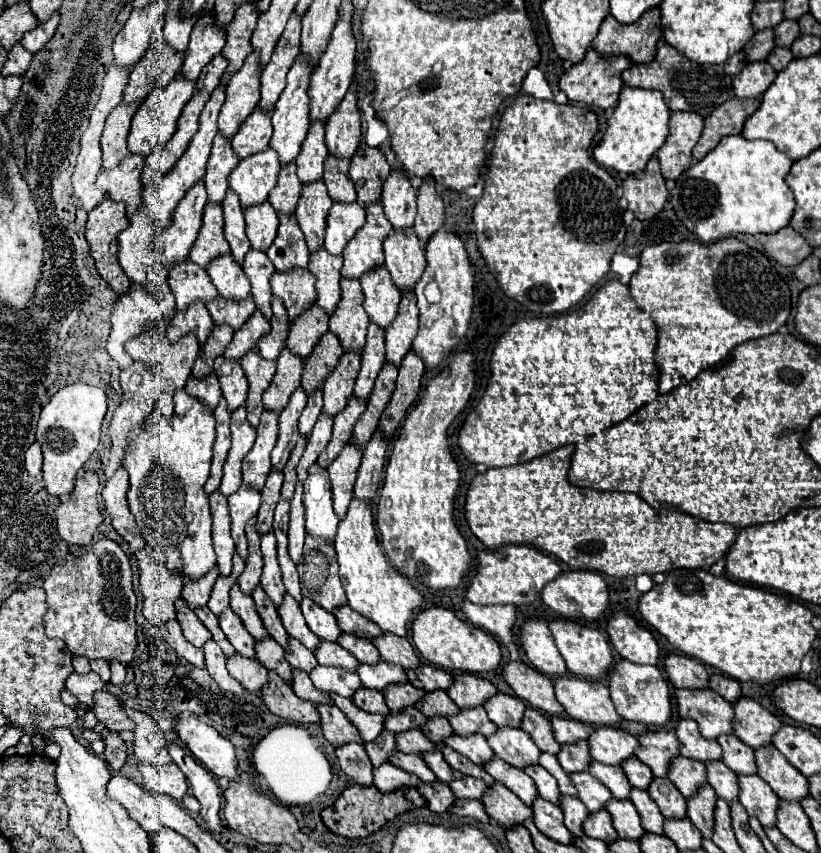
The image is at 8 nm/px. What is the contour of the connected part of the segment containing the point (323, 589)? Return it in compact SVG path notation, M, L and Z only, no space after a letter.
M308 534L304 542L304 554L298 562L298 574L302 594L328 612L334 612L334 608L346 602L332 542L320 542L320 538L312 538Z

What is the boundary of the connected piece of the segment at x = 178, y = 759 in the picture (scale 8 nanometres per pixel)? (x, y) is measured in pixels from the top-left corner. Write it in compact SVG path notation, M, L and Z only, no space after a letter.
M168 742L168 752L174 760L174 764L184 772L184 776L188 778L190 786L192 786L192 794L198 798L200 802L200 816L206 820L208 828L214 834L220 834L220 796L218 796L218 784L212 778L212 774L202 768L184 748L176 746L174 742Z

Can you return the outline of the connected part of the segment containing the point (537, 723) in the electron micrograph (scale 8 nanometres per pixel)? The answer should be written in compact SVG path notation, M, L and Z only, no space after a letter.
M526 706L524 718L522 718L522 722L520 722L520 728L530 734L530 738L536 742L536 746L538 746L542 752L556 754L556 750L560 750L560 744L558 744L558 742L554 740L554 736L552 736L550 720L548 720L542 712Z

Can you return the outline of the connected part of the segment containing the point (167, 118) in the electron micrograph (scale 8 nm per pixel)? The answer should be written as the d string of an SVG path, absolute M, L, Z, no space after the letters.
M178 74L166 88L158 88L154 90L138 108L138 112L132 118L132 128L128 134L128 150L132 154L142 154L148 156L152 152L152 148L156 144L164 145L172 134L176 132L176 120L182 112L182 108L186 106L186 102L192 98L194 94L194 82L188 82L182 74Z

